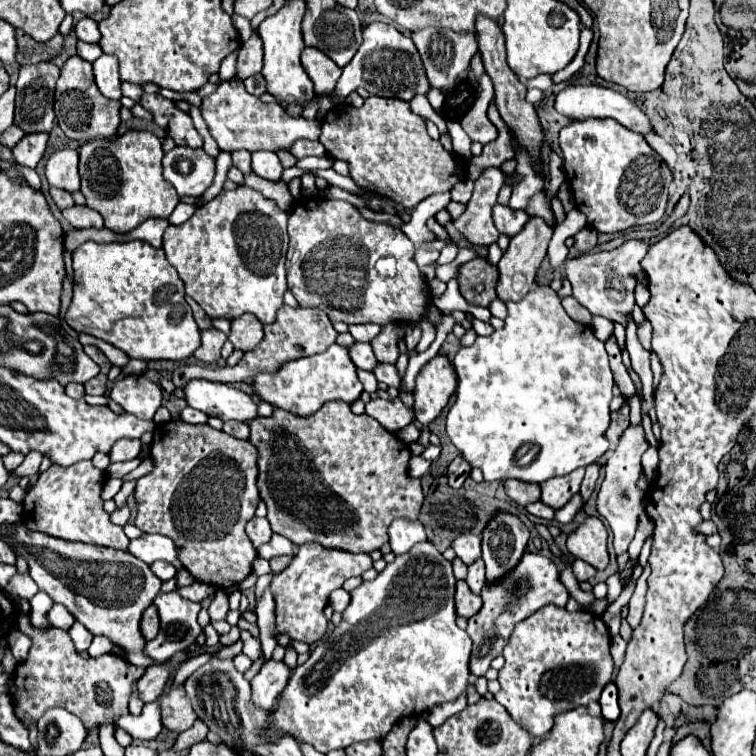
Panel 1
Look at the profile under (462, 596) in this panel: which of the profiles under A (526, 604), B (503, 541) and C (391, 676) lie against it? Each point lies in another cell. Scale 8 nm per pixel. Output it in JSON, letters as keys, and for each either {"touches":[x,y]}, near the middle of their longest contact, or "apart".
{"A":{"touches":[479,608]},"B":"apart","C":{"touches":[454,599]}}

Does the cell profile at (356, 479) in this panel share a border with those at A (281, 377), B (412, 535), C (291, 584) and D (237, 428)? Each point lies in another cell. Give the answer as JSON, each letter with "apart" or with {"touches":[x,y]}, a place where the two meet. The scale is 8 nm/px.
{"A":{"touches":[315,412]},"B":{"touches":[394,519]},"C":{"touches":[332,548]},"D":{"touches":[249,431]}}

